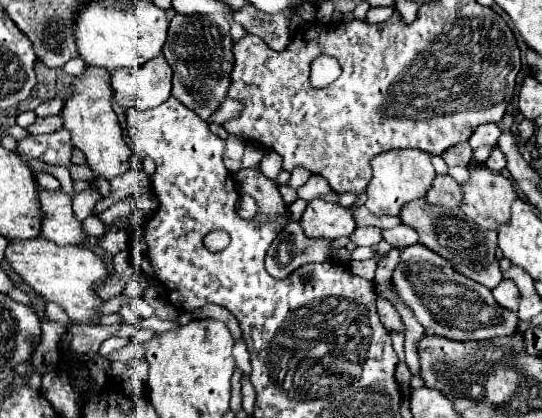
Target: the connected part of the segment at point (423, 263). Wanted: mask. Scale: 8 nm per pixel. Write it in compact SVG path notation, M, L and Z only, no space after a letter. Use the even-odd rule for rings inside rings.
M420 243L404 247L400 251L400 263L396 265L390 281L402 303L412 309L416 321L426 329L426 333L454 341L472 341L474 321L482 321L478 331L484 335L480 335L480 339L488 339L488 331L500 337L512 337L518 333L520 321L514 311L500 307L492 299L490 289L460 275L458 271L454 271L452 263L448 263L434 251L420 247Z

